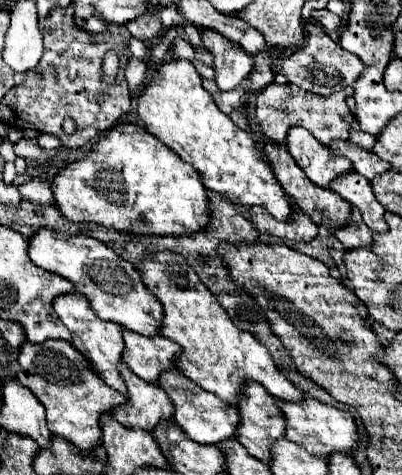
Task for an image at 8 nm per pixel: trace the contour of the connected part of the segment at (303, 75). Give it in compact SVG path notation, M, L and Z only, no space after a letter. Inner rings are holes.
M305 24L305 44L301 46L299 54L291 54L289 58L283 58L275 70L279 74L283 74L291 84L299 86L301 90L307 90L307 92L315 92L315 94L321 94L321 96L331 96L335 94L337 90L345 88L345 86L351 86L357 76L361 74L361 68L365 68L361 64L361 60L357 60L357 56L353 56L351 52L345 52L335 40L331 40L331 36L325 34L325 30L319 26L319 24ZM307 56L313 58L313 64L303 68Z

